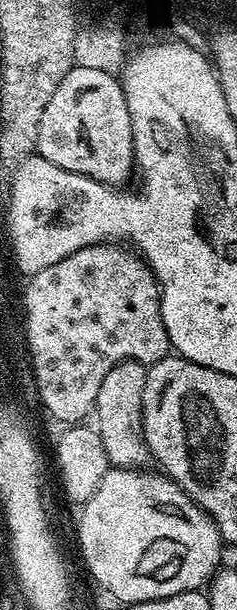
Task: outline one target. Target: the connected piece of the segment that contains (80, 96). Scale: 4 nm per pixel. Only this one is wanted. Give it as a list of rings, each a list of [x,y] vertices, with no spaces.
[[[94,65],[91,68],[72,68],[66,73],[58,83],[58,87],[51,94],[50,100],[47,101],[46,108],[43,109],[42,117],[38,123],[38,139],[36,144],[36,154],[40,156],[44,162],[48,163],[50,168],[61,171],[70,171],[73,175],[86,175],[89,179],[94,179],[97,183],[117,183],[113,185],[125,185],[129,179],[129,174],[132,176],[135,171],[135,160],[133,158],[133,134],[131,133],[131,113],[127,109],[127,101],[125,94],[121,88],[121,80],[116,74],[113,75],[109,71],[104,71],[100,65]]]

